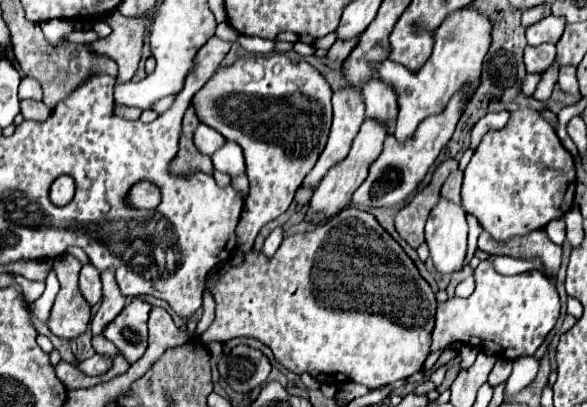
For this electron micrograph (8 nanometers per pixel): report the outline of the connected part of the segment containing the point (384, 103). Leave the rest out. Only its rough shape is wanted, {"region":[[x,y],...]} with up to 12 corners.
{"region":[[382,80],[366,82],[366,118],[394,134],[398,114],[394,90]]}

